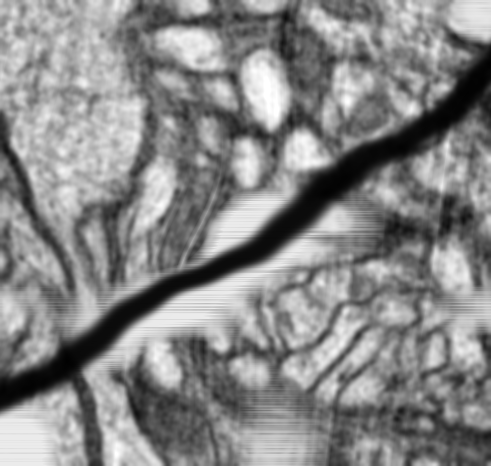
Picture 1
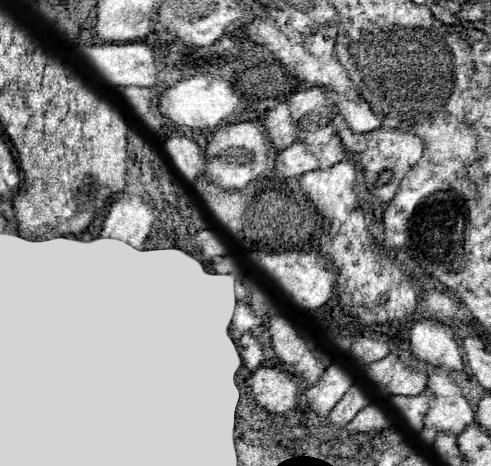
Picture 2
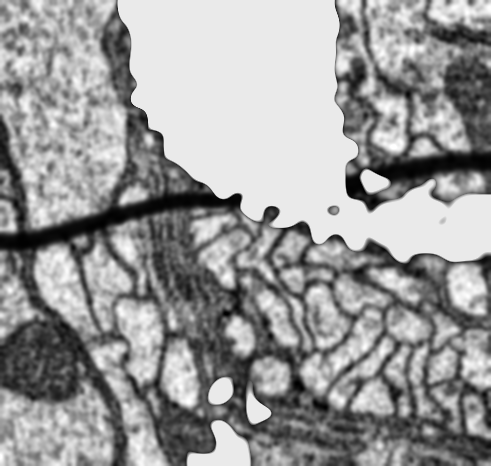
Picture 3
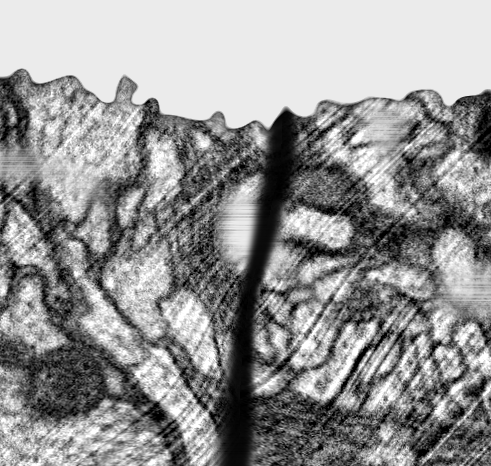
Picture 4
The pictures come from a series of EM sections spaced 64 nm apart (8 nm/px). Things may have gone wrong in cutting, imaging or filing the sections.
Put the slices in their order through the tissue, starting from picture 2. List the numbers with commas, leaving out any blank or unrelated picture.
2, 3, 1, 4

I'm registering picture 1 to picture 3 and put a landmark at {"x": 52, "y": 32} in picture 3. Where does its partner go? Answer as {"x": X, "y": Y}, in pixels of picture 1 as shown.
{"x": 50, "y": 34}

